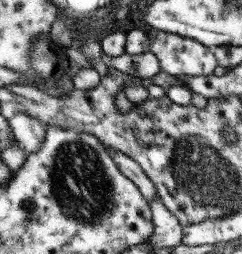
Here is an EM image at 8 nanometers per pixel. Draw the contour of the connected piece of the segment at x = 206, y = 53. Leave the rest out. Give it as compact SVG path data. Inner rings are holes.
M156 28L146 29L145 34L149 39L149 52L157 57L161 71L196 77L212 75L218 67L211 48L196 40L189 41Z

